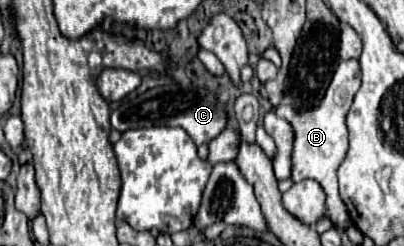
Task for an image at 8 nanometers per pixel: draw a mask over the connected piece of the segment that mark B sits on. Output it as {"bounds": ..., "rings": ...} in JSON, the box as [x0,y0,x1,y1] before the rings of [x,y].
{"bounds":[276,60,360,228],"rings":[[[352,60],[340,62],[340,66],[334,72],[332,82],[328,84],[322,100],[308,108],[308,110],[298,110],[288,104],[276,106],[276,116],[284,118],[290,122],[294,130],[294,146],[292,146],[292,180],[300,182],[306,178],[314,178],[320,182],[320,186],[326,192],[326,204],[328,204],[328,214],[332,222],[338,222],[342,228],[348,228],[350,216],[346,214],[346,206],[338,194],[338,178],[336,170],[346,158],[348,150],[348,130],[346,130],[346,114],[352,106],[354,94],[358,92],[360,86],[360,74],[358,74],[358,64],[354,66]]]}

